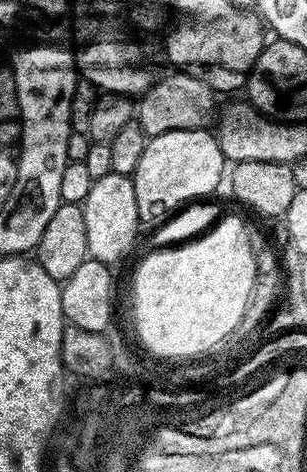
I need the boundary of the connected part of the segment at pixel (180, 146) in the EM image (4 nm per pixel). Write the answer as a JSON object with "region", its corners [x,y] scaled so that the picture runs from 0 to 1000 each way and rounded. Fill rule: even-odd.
{"region":[[[678,273],[557,278],[485,292],[450,339],[450,358],[423,375],[436,392],[436,417],[450,417],[459,475],[518,475],[577,453],[603,434],[691,417],[717,377],[726,371],[733,377],[736,339],[713,292],[684,280]]]}

